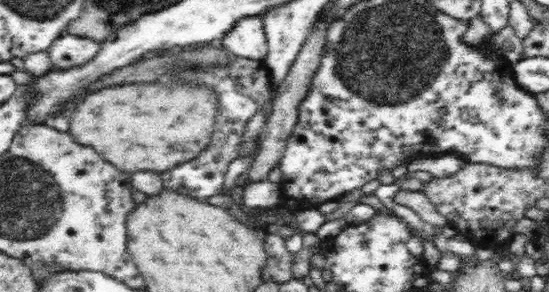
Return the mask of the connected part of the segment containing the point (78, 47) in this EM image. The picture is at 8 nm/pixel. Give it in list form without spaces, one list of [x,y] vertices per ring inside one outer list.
[[[68,33],[56,38],[45,53],[51,68],[64,70],[92,58],[100,45],[101,43],[88,36]]]

